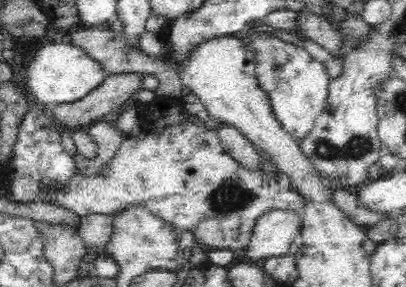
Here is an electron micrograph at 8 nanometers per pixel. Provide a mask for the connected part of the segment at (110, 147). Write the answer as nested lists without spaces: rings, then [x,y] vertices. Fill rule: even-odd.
[[[108,119],[100,120],[87,129],[88,135],[96,146],[94,161],[86,161],[79,154],[73,159],[78,170],[82,170],[84,174],[91,174],[116,153],[124,137]]]

